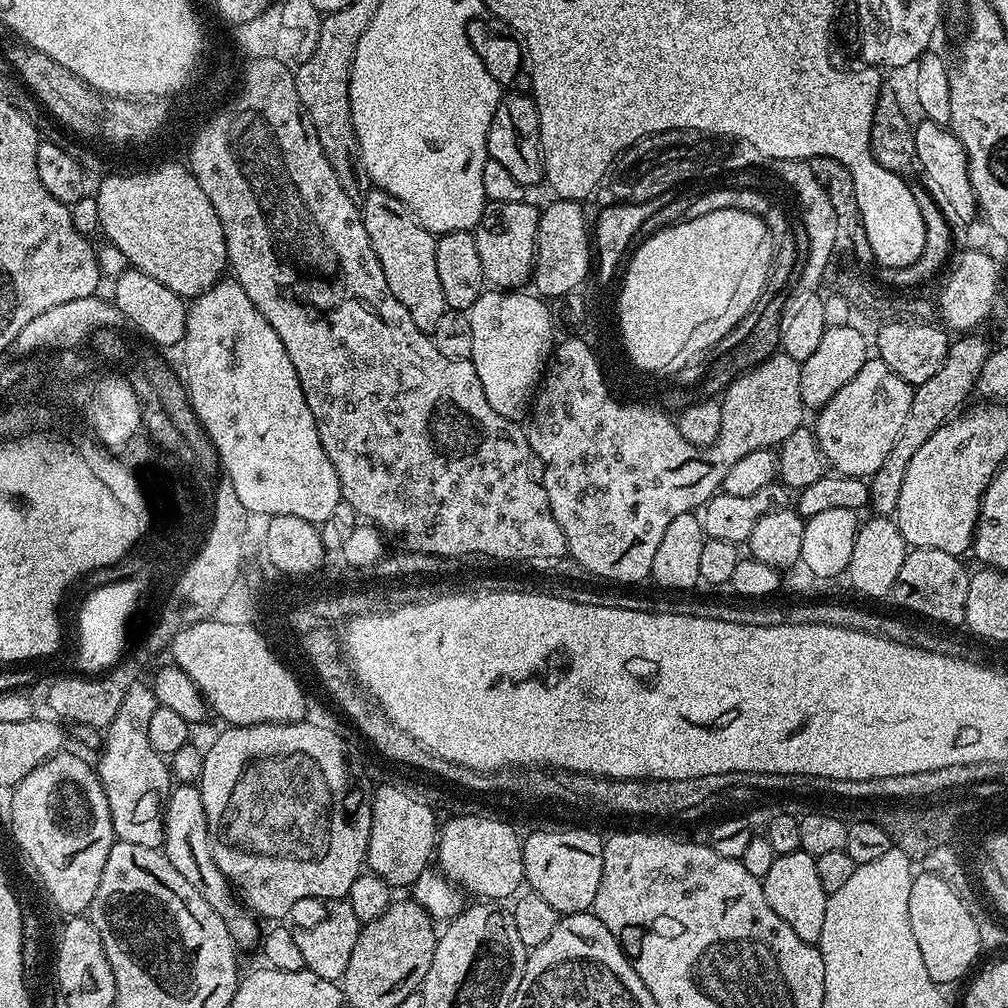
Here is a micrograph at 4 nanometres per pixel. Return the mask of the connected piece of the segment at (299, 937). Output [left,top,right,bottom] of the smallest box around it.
[290,900,362,981]

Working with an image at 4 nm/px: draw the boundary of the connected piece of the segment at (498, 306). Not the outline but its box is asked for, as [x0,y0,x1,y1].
[468,290,554,421]

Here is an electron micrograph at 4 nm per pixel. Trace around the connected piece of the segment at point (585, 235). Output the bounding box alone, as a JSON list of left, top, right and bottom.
[530,199,594,298]

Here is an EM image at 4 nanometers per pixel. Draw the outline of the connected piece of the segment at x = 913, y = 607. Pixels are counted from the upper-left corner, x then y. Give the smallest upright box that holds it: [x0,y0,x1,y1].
[890,548,970,625]

